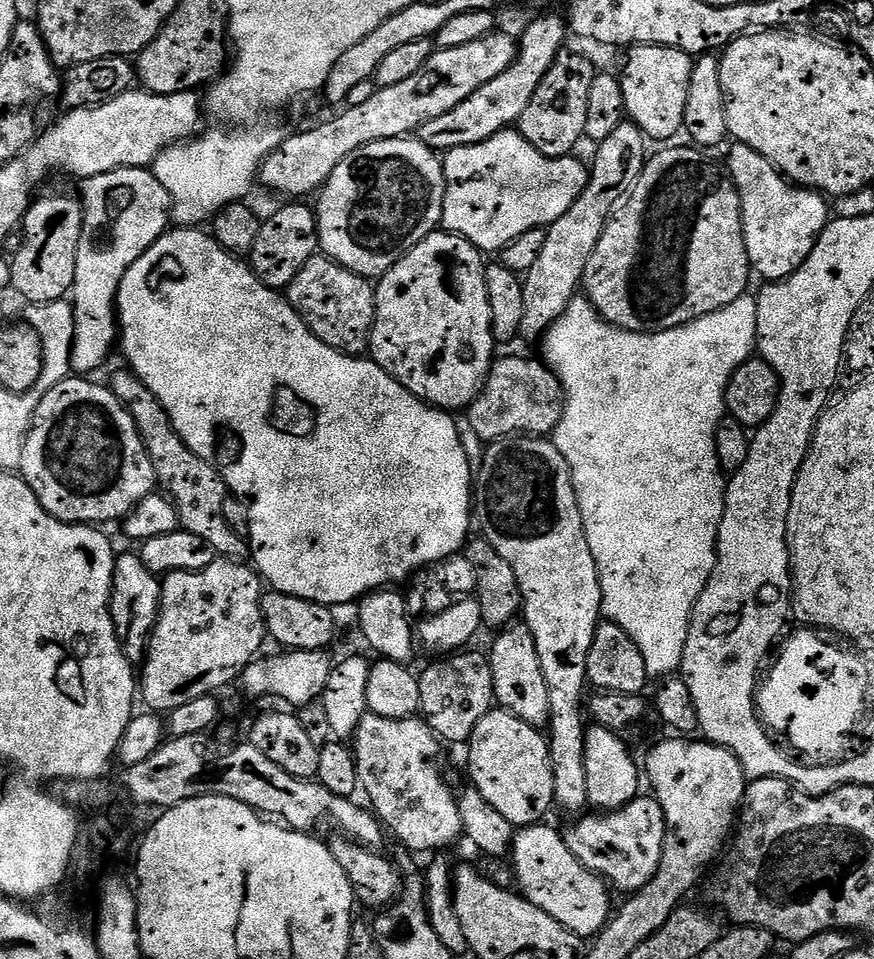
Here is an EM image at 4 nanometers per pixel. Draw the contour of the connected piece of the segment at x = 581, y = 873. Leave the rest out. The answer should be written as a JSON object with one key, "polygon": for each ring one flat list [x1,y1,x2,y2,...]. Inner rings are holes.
{"polygon":[[548,822,529,824,515,833,510,861,516,871,519,895,525,900,546,910,562,926,585,938,595,938,610,919,608,892,610,888,599,876,595,876,574,858,570,846,566,846,563,835,548,825]]}

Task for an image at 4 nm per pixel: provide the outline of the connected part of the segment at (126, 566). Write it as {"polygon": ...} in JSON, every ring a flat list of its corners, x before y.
{"polygon":[[135,551,128,552,125,556,117,555,112,579,112,621,124,657,134,666,143,665,152,631,156,629,156,619,160,613,161,583,161,577,151,572]]}

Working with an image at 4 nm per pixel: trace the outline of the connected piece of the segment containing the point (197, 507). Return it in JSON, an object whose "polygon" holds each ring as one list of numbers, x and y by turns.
{"polygon":[[121,366,113,374,110,387,130,418,134,418,134,426,138,426,138,434,154,462,159,491,178,510,180,528,190,534,198,534,198,538,202,538,206,546,216,551,217,557,243,561,249,555,250,544,245,537,234,534,234,530,230,530,230,522,226,522,224,503,230,493,226,482,220,477,219,468,198,458,198,454,194,454,194,450,190,450,190,446,182,442,162,402,158,402,150,386,146,386,146,382,142,382,142,378,138,378,138,374,131,368]]}

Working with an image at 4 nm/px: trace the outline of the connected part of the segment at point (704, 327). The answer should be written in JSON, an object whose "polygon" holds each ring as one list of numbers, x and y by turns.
{"polygon":[[745,294,740,296,734,302,730,302,730,306,726,306,722,310,714,310,714,314,706,314,702,318,698,318,689,324,683,324,677,328,671,328,665,332,627,332,621,328,616,328,612,324,606,323,598,314,596,309,586,298,577,298,570,302,570,306,566,306,566,310,562,314,562,318,558,318,558,322,554,322,554,326,550,331,544,333,542,337,542,345,544,344,543,359,552,372,560,379,560,384,564,387,564,416,558,422,554,433,554,443,556,449,562,454,562,458,566,458,566,462,570,466,570,474,574,482,574,490,578,498,578,510,582,514,582,526,586,530,586,542,590,542,590,554,594,554,594,562,596,569,600,575,600,589,602,590,602,602,600,603,600,611,605,621,622,626,622,630,626,630,626,634,630,634,630,638,634,638,634,643,638,646,638,650,642,650,642,658,646,661,646,670,649,677,667,678,673,674,680,672,680,663,684,657,684,647,686,646,686,638,688,637,688,627,692,621,692,611,698,602,698,598,702,594,702,590,706,590,706,582,712,577,712,572,716,569,716,546,720,543,720,523,724,517,724,494,726,491,726,473,718,462,718,454,716,453,716,435,718,434,718,426,720,421,726,415,724,407,724,399,726,398,726,390,730,378,734,374,734,370,738,370,738,366,742,366,747,360,753,359,756,352,756,327,758,326,758,306,756,305,756,296]]}

